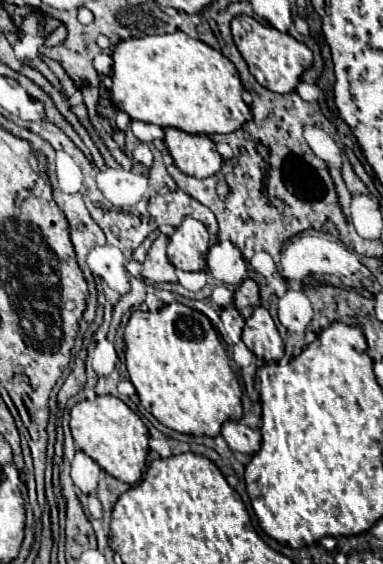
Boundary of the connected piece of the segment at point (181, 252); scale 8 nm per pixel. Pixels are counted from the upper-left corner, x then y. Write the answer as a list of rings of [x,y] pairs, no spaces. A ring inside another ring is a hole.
[[[185,217],[169,239],[167,257],[181,271],[203,271],[207,267],[207,249],[209,233],[205,225],[193,217]]]

